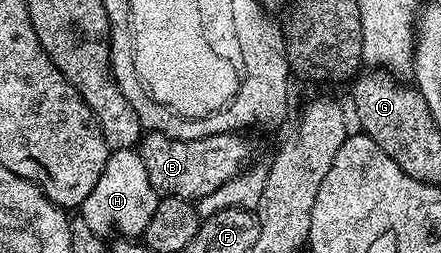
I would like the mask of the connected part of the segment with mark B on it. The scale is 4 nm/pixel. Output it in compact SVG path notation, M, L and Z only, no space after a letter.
M159 129L147 132L138 150L142 165L146 165L146 177L150 177L150 185L154 185L157 196L173 195L195 201L214 193L214 189L220 189L249 166L252 147L244 138L240 133L218 133L200 139L175 139Z

